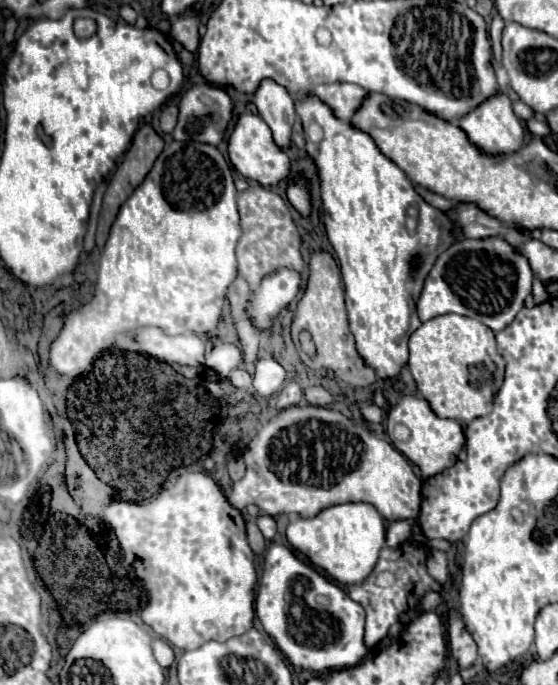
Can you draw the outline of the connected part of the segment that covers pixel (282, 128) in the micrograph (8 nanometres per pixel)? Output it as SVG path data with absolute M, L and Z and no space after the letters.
M264 79L254 93L254 105L258 107L258 115L268 123L274 143L282 149L290 149L290 133L294 125L294 101L288 91L274 83L272 79Z

